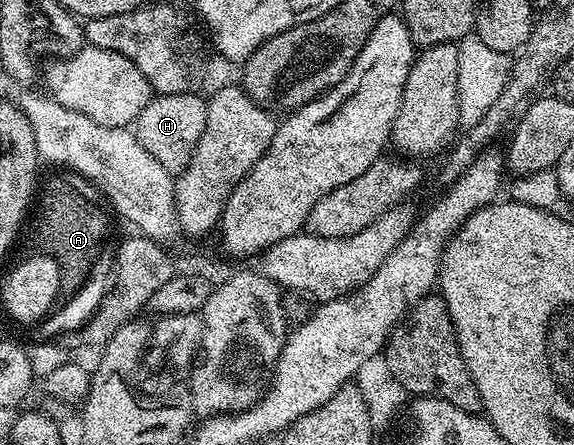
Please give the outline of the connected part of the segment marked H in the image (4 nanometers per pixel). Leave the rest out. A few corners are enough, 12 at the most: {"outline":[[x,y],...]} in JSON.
{"outline":[[198,93],[160,94],[133,123],[135,139],[172,176],[205,132]]}

